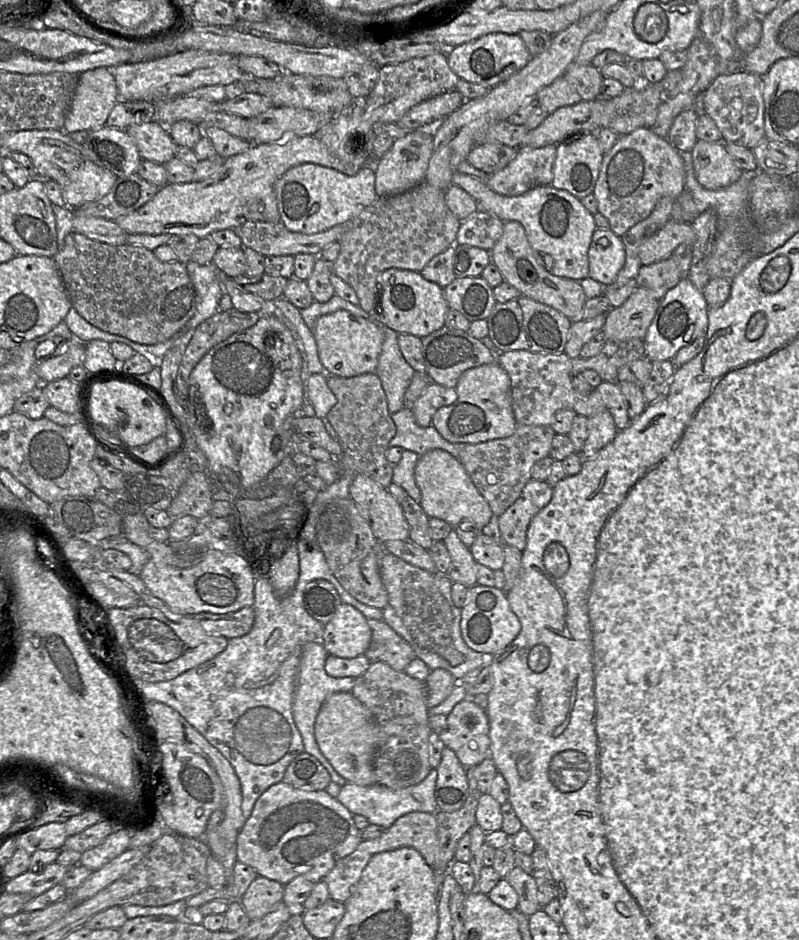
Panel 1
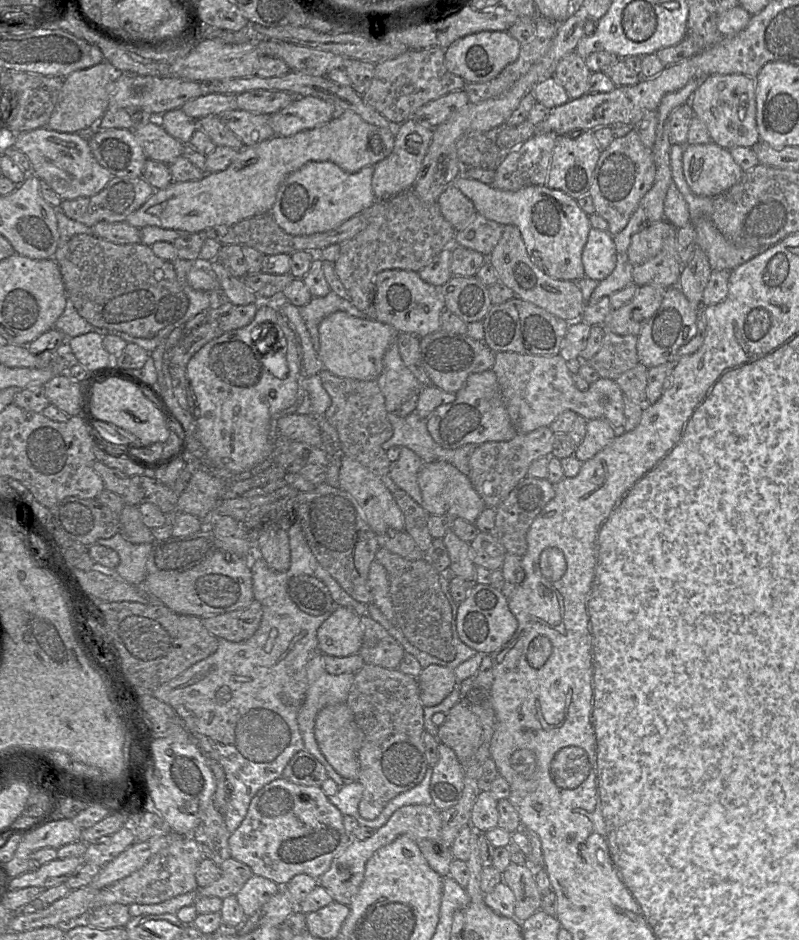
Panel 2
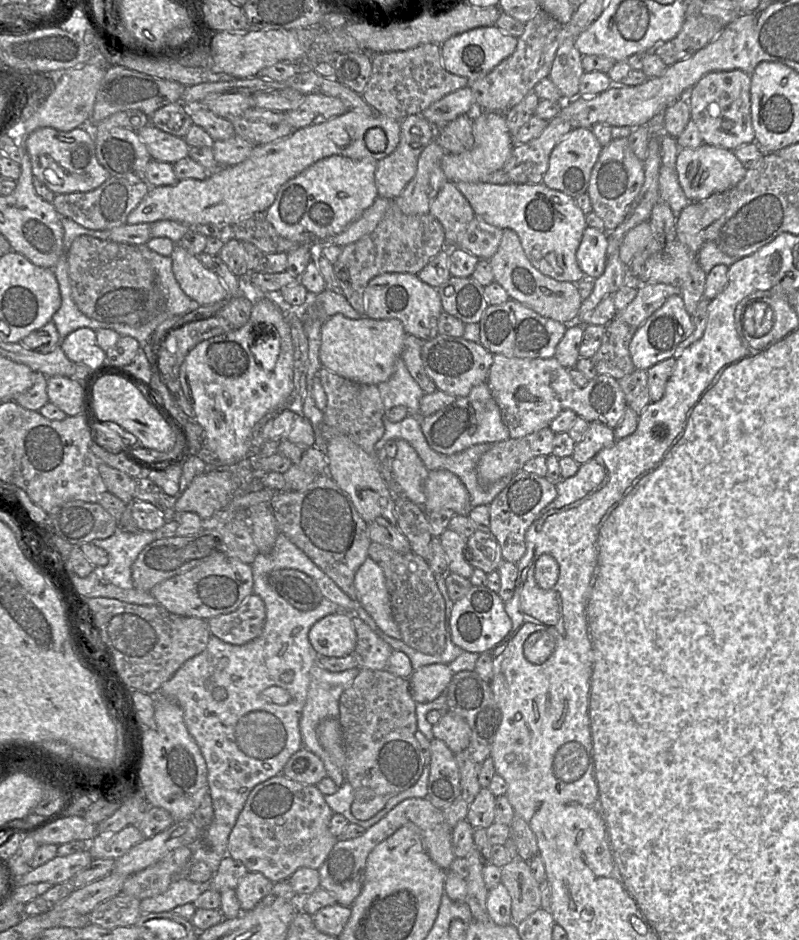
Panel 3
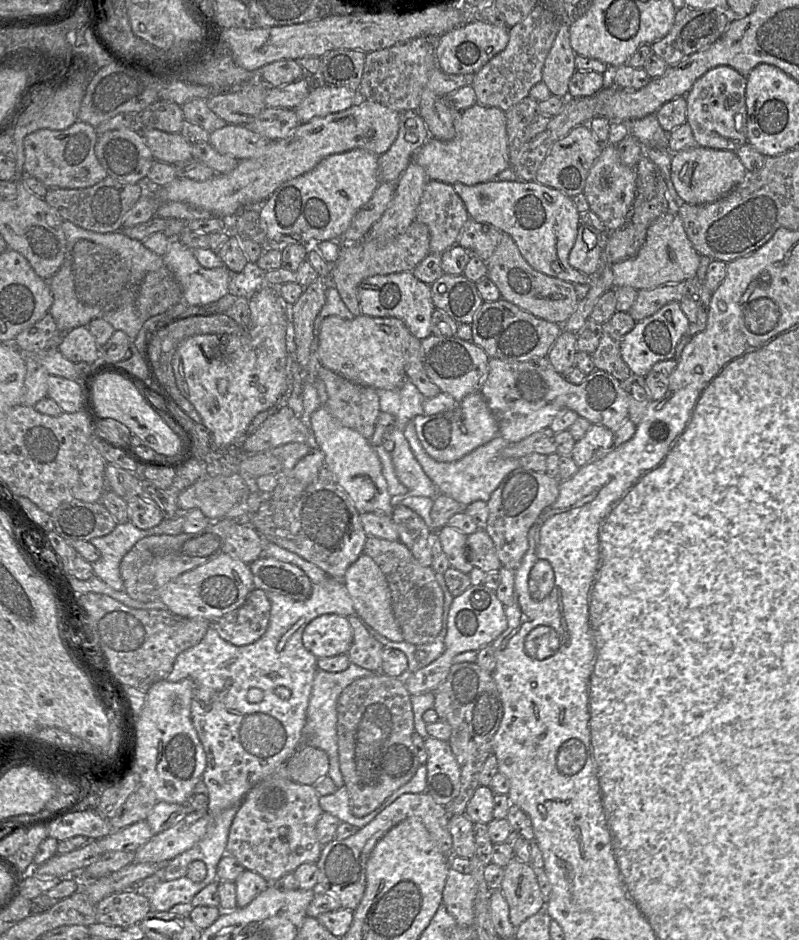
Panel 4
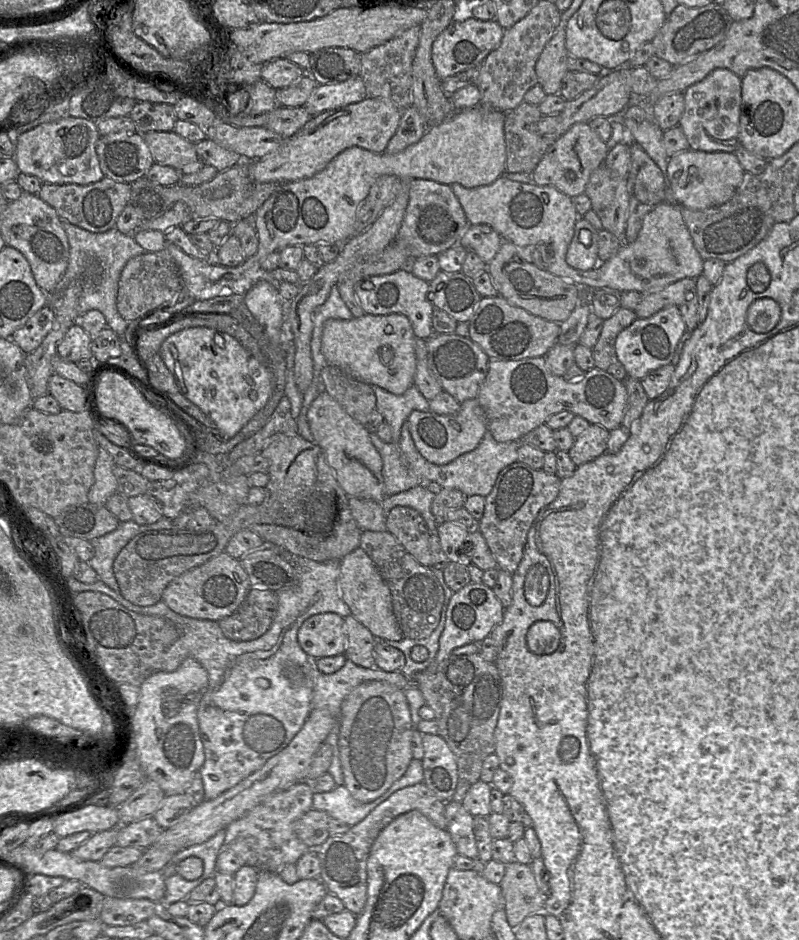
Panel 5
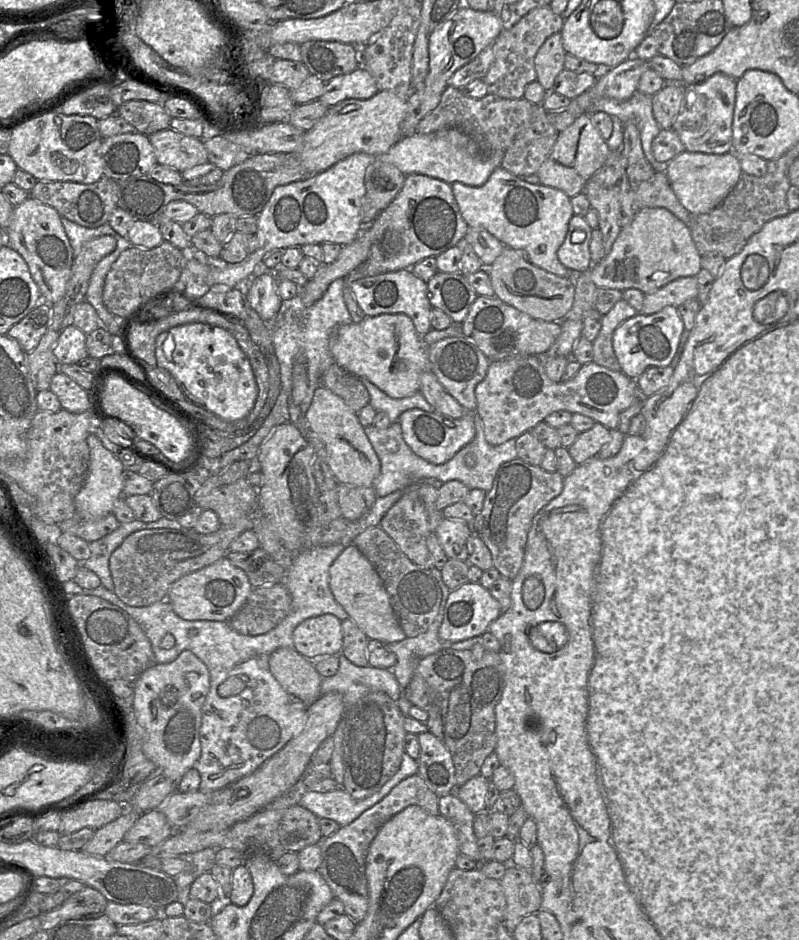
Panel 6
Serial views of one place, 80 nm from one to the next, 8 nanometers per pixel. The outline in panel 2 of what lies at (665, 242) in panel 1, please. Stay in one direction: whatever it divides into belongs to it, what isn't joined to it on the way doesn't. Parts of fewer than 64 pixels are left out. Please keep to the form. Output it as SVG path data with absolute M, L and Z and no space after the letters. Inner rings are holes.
M663 220L633 235L627 251L629 261L635 266L655 257L662 248L669 227L674 226Z

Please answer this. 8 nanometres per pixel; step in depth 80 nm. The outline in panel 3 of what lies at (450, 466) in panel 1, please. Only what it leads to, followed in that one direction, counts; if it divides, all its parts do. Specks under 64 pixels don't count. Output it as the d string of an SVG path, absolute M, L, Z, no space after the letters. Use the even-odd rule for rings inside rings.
M448 470L429 471L423 483L426 513L452 510L468 516L472 509L469 493L462 481Z

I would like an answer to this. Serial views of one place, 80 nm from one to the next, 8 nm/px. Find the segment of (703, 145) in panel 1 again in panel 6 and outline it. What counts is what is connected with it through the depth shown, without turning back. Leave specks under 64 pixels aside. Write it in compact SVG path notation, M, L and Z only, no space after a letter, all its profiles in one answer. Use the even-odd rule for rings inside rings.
M684 150L666 164L666 175L680 203L691 215L705 214L716 208L738 183L742 169L734 152L707 154Z

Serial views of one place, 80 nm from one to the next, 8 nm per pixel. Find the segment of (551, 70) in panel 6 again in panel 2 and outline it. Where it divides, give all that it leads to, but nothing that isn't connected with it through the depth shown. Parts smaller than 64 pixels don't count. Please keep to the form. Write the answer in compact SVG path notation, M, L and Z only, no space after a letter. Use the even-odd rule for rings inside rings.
M574 51L559 61L553 78L565 88L570 99L574 99L589 93L591 74L585 59Z

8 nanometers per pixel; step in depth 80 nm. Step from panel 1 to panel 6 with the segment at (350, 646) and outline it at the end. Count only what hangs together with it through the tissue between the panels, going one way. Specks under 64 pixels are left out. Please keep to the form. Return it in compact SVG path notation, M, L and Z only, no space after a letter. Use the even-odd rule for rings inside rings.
M332 614L309 617L292 633L293 648L308 660L341 654L341 620Z

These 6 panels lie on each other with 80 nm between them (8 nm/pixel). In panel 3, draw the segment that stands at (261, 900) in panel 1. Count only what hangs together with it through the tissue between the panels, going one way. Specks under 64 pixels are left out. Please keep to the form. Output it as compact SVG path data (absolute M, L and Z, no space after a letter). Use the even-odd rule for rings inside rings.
M247 872L235 888L236 898L242 912L252 910L271 892L273 882L259 872Z

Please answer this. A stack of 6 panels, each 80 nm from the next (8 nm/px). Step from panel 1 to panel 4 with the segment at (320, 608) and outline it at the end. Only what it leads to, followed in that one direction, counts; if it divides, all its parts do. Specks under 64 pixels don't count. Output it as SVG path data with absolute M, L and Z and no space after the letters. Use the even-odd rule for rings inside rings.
M260 556L249 564L253 588L283 595L296 601L306 600L312 582L298 567L272 557Z

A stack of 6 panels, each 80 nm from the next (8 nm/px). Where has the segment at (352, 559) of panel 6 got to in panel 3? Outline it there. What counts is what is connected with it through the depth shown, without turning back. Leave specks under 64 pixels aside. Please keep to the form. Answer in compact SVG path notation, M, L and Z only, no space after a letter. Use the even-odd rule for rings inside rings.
M367 557L354 577L357 602L373 618L377 626L388 636L401 639L390 604L390 596L382 568Z

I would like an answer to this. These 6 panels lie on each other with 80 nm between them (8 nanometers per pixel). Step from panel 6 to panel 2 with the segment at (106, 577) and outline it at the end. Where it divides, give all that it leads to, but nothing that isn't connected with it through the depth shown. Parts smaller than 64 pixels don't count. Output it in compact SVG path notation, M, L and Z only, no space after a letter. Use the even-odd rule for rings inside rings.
M120 532L108 539L99 539L95 544L108 547L119 555L119 564L115 573L133 586L142 586L147 572L146 562L152 550L152 544L133 544Z

